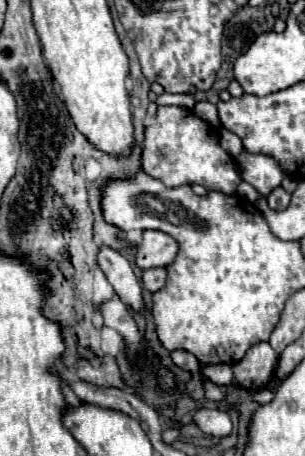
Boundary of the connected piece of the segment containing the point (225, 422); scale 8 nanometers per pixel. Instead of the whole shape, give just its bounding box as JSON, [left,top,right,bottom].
[193,408,231,438]

